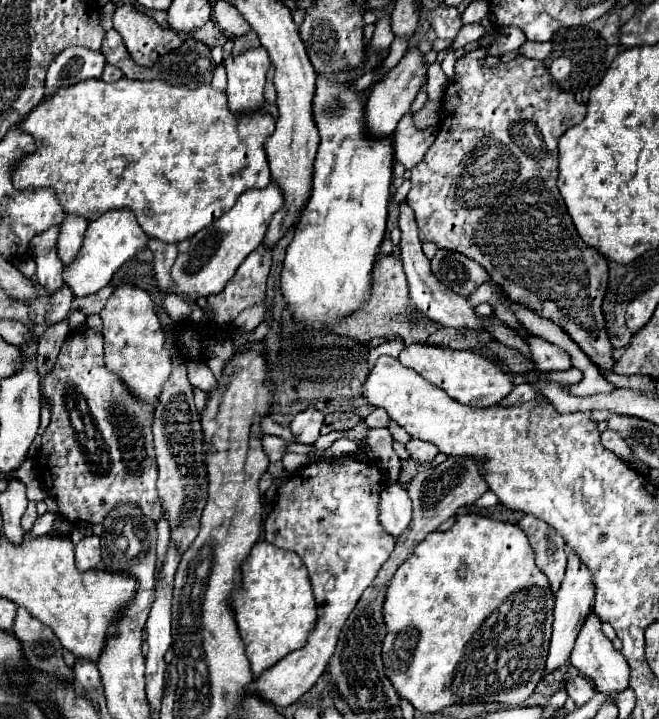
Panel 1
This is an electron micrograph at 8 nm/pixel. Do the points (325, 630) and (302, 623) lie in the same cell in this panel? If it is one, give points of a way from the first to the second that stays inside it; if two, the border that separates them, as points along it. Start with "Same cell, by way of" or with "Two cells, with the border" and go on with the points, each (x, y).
Two cells, with the border (270, 667), (277, 665), (278, 661), (281, 661), (288, 653), (302, 649), (308, 643), (310, 635), (314, 632), (317, 623), (317, 605), (307, 569)

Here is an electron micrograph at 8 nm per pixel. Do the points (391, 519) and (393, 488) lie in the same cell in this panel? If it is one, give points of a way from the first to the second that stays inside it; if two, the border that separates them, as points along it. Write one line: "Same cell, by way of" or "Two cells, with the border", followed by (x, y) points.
Same cell, by way of (389, 512)

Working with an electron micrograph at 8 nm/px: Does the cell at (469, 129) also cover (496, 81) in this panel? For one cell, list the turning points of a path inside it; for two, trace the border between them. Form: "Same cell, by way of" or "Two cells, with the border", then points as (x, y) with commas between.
Same cell, by way of (480, 125)

